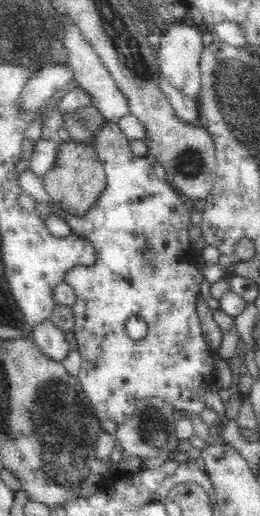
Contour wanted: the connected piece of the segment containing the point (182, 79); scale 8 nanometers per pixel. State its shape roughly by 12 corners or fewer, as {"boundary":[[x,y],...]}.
{"boundary":[[167,24],[156,50],[162,77],[197,102],[200,27]]}

